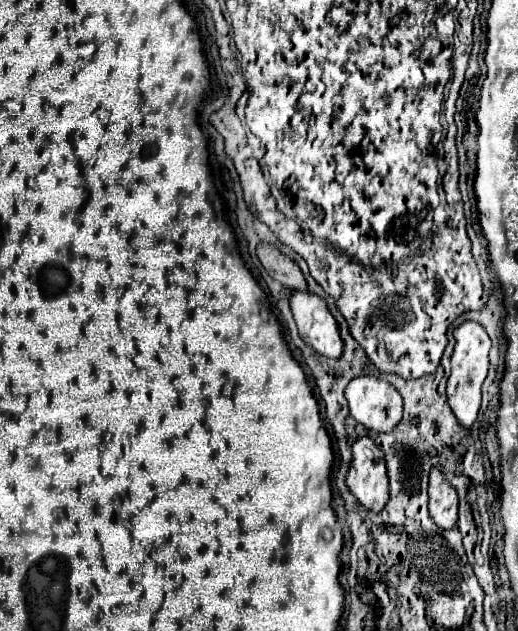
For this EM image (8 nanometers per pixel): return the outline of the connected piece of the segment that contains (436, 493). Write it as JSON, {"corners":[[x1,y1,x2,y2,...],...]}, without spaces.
{"corners":[[433,468,429,474,429,506,427,508,439,528,449,530,457,524,457,492,437,468]]}

